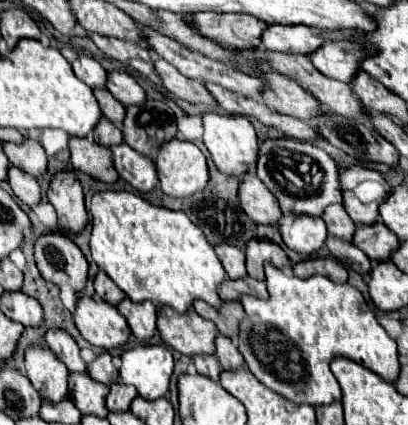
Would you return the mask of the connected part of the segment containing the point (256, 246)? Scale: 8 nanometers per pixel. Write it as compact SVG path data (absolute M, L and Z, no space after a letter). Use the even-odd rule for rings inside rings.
M251 240L245 246L245 266L247 266L247 274L263 280L265 272L263 272L263 264L269 262L277 268L283 268L287 262L287 254L281 250L281 246L277 246L275 242L269 240Z

